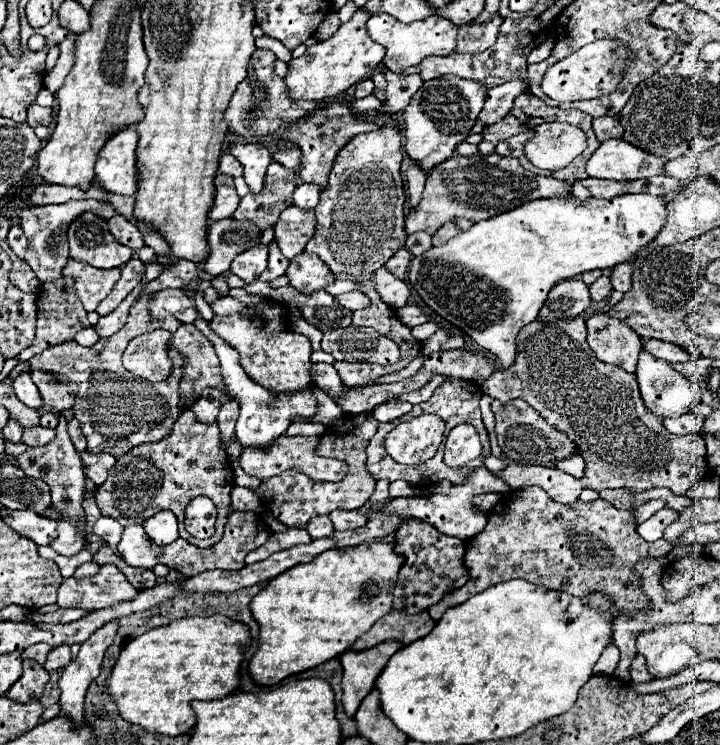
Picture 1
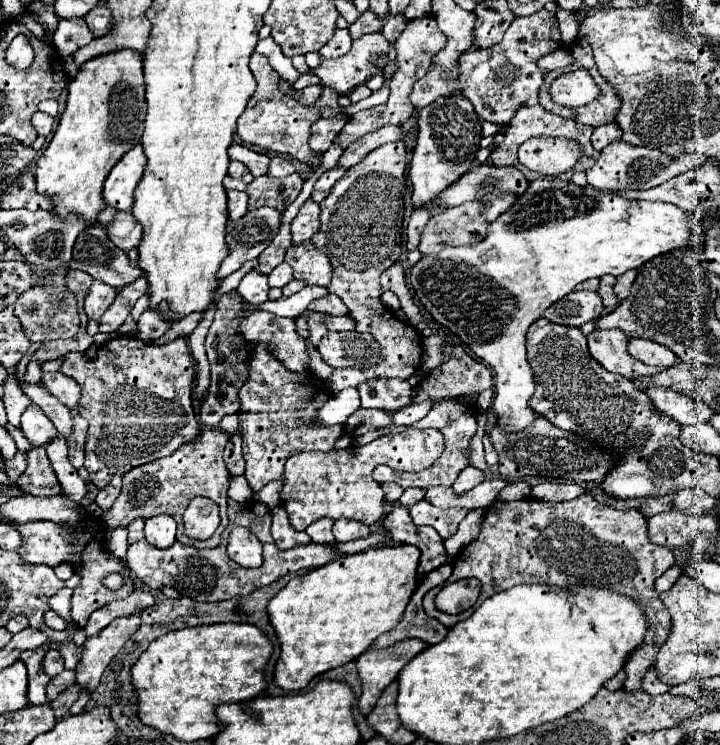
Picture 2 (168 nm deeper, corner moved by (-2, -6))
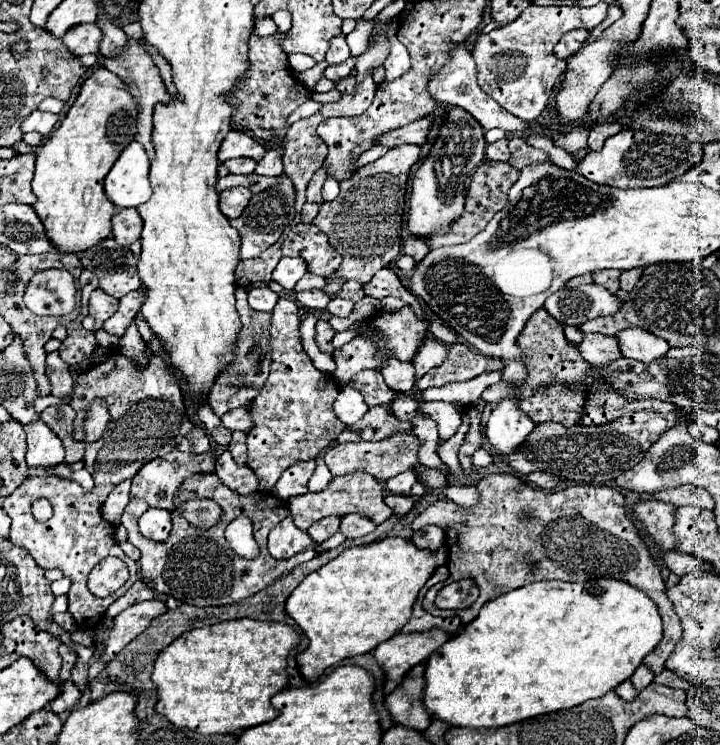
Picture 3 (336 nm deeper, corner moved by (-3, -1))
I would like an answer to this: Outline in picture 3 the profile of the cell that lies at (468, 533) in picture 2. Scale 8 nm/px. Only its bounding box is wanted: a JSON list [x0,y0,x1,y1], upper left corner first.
[285,537,447,683]

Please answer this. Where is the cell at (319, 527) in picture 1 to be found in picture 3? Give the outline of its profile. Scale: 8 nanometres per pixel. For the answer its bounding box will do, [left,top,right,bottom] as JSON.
[307,517,341,543]

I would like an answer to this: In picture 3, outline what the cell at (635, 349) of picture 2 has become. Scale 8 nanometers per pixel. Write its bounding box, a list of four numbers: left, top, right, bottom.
[615,327,669,363]

